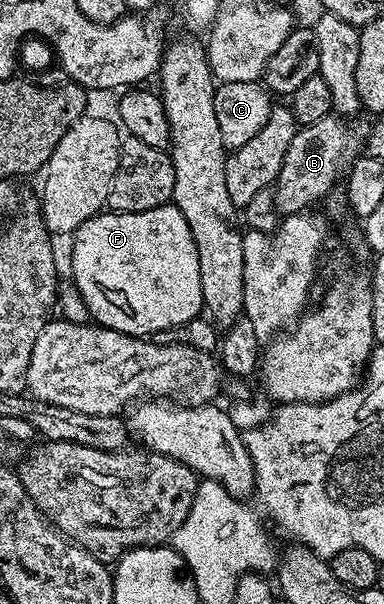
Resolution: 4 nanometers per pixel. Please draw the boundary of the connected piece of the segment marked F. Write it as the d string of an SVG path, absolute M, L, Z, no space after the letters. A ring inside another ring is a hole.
M166 205L164 207L156 207L155 209L147 209L146 211L136 211L135 213L127 213L126 211L116 212L112 209L106 210L100 215L93 215L87 221L83 221L83 225L72 236L71 242L73 242L72 282L77 284L79 293L83 293L83 301L87 301L87 309L90 316L100 326L107 327L112 331L118 331L124 335L157 337L160 331L169 331L172 327L177 327L177 329L184 328L185 324L190 323L192 319L198 318L202 314L205 298L203 297L199 253L195 245L195 237L187 225L187 217L183 217L183 213L176 205Z

